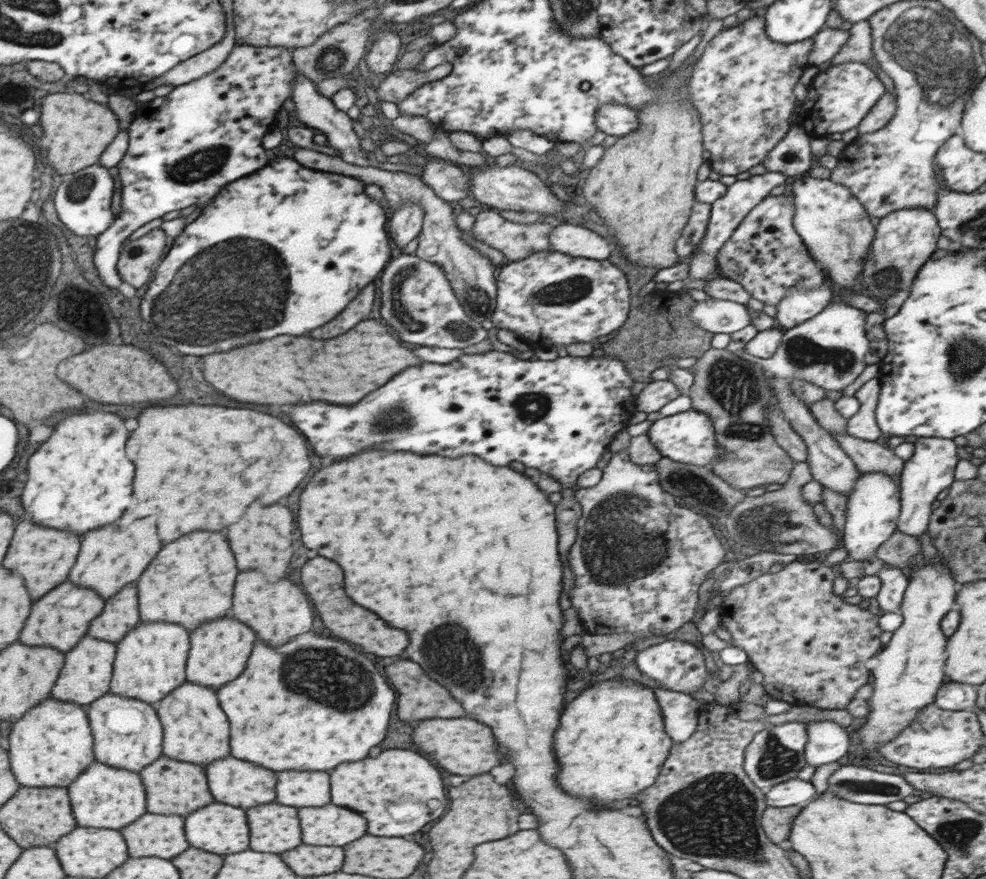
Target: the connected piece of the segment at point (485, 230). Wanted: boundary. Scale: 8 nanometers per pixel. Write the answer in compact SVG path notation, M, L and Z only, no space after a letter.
M486 209L475 216L471 234L477 240L485 242L488 246L496 248L496 250L500 250L504 254L504 263L506 263L522 260L527 256L542 251L550 252L551 244L549 236L552 229L551 222L548 222L544 217L532 224L520 224L519 222L506 220L498 210Z

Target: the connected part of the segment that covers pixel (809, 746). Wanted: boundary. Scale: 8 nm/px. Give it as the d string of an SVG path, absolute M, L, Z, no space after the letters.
M822 720L806 721L808 742L805 746L805 761L814 768L836 762L846 755L850 746L848 733L837 722Z

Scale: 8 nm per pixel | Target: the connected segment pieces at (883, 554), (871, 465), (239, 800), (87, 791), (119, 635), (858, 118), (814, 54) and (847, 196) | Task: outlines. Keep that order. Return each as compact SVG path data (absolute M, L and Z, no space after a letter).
M896 530L892 537L888 538L877 550L880 560L892 567L900 567L906 571L907 566L912 564L914 556L922 552L922 545L914 536L908 536L904 532Z
M833 434L833 438L839 442L839 446L854 462L855 468L863 475L874 474L874 472L882 472L886 476L892 476L892 480L899 486L900 474L902 474L903 465L905 464L898 456L894 455L894 450L884 448L882 444L860 440L846 434Z
M230 754L228 758L218 759L208 764L206 772L209 773L209 788L216 802L245 809L245 812L261 804L275 802L277 773L274 771L262 768L262 766L254 766L244 760L236 760Z
M95 760L90 768L68 788L77 826L84 828L113 828L120 831L136 822L148 811L148 793L139 773L114 768Z
M128 584L126 588L122 588L118 596L108 599L106 612L102 612L98 620L94 620L94 628L90 628L90 634L102 640L113 641L116 645L120 643L141 622L138 601L136 584Z
M844 62L818 73L808 87L808 96L799 106L796 124L811 137L829 137L836 132L856 128L870 109L882 98L888 82L881 79L864 63Z
M824 27L813 37L813 49L810 50L809 65L818 66L827 61L832 61L836 54L849 39L850 33L847 30Z
M802 174L793 179L792 197L794 198L793 227L800 235L802 242L807 246L810 256L819 264L822 270L828 270L836 291L852 291L860 283L860 272L864 268L863 258L870 251L875 237L875 226L870 221L870 215L862 204L841 184L836 184L832 179L818 179L810 174Z

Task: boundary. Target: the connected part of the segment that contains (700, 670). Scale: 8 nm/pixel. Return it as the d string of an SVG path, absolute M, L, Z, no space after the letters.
M670 639L638 651L632 662L648 678L659 682L660 687L690 695L698 689L704 688L703 686L708 676L703 653L704 650L698 649L692 643L678 639Z

